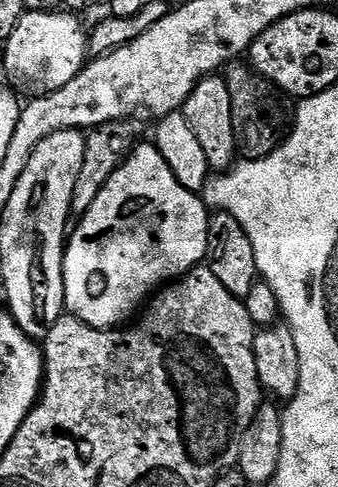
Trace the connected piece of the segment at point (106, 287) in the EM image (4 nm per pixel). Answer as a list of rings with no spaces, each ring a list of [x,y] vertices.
[[[150,141],[139,142],[138,146],[134,148],[134,152],[118,166],[116,173],[112,173],[112,177],[108,177],[104,189],[100,189],[100,197],[96,197],[96,201],[92,201],[88,213],[81,215],[77,223],[78,228],[75,231],[73,228],[69,232],[68,242],[66,244],[66,259],[62,262],[62,268],[64,269],[64,289],[66,290],[65,310],[69,314],[75,315],[80,321],[84,321],[93,327],[117,329],[123,326],[131,318],[129,315],[134,310],[137,312],[151,298],[152,293],[157,292],[159,288],[169,284],[171,281],[181,279],[182,276],[189,273],[193,267],[199,266],[206,258],[206,250],[208,249],[208,225],[210,224],[208,208],[205,202],[195,192],[184,189],[180,185],[180,181],[176,181],[176,177],[172,177],[172,169],[168,169],[164,157],[160,157],[158,148]]]

